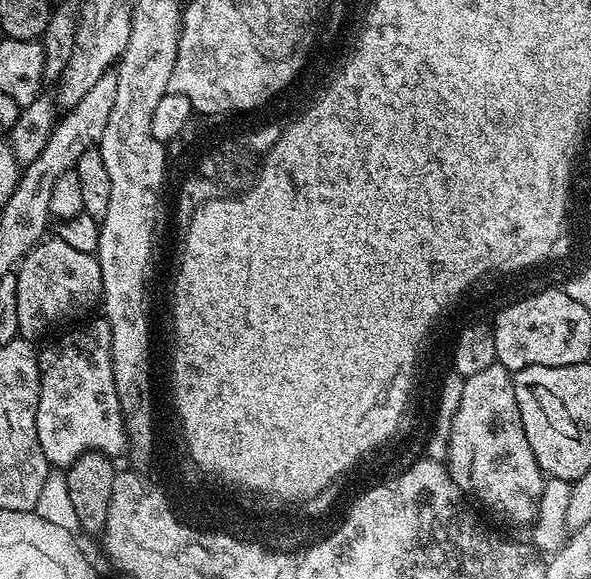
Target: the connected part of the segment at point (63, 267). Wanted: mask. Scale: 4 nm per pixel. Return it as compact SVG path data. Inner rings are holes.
M47 238L42 242L35 245L26 256L23 257L21 263L17 268L17 322L19 323L19 336L28 342L36 342L47 331L50 330L54 324L63 324L66 320L78 321L80 318L78 316L83 316L86 312L91 312L94 308L98 309L100 307L103 298L103 279L101 278L101 266L99 265L98 259L90 252L82 252L81 250L73 250L73 246L65 246L65 242L61 242L58 238Z

